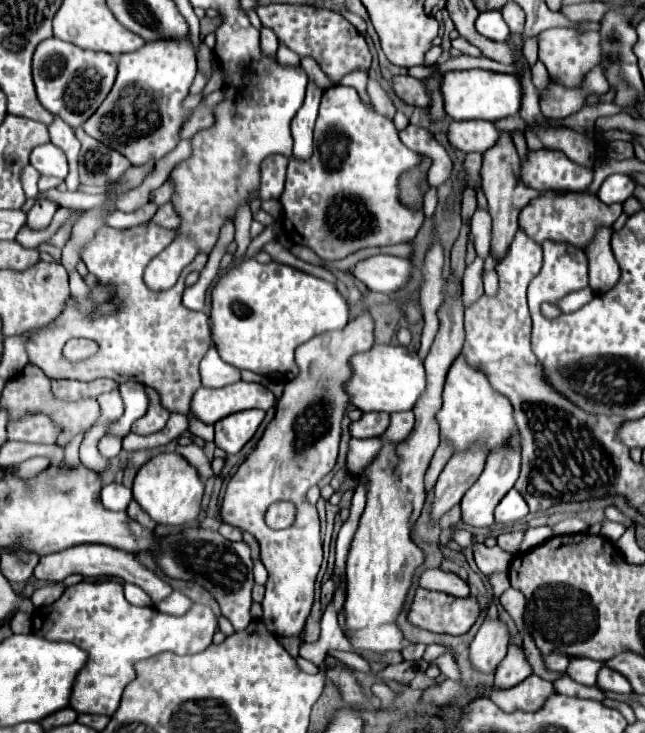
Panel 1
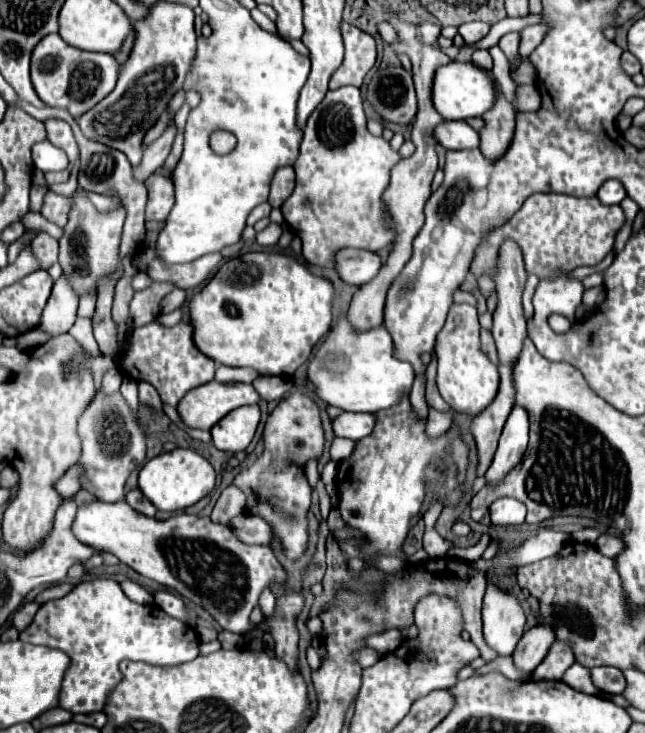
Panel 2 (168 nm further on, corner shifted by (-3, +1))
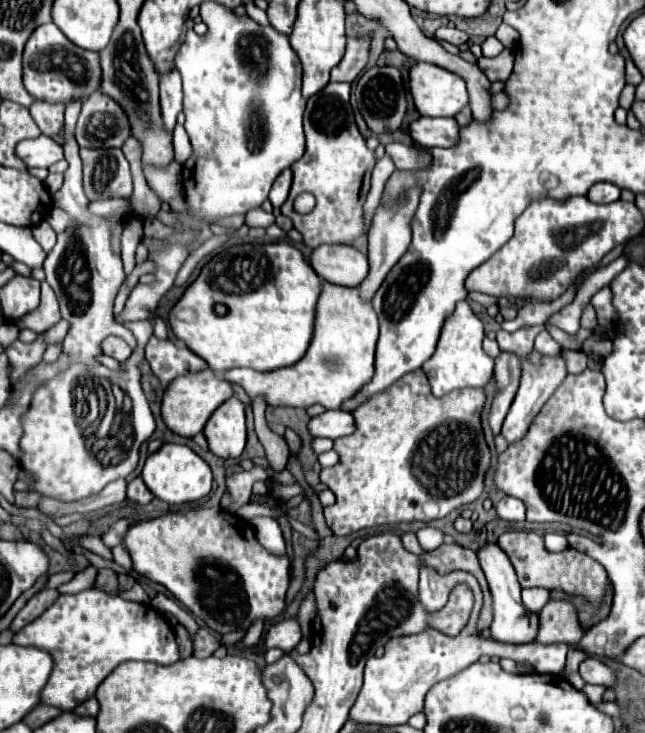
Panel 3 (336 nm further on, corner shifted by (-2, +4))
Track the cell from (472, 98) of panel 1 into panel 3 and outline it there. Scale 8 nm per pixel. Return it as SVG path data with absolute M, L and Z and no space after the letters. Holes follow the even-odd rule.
M416 62L408 84L420 116L456 116L468 104L464 80L440 66Z

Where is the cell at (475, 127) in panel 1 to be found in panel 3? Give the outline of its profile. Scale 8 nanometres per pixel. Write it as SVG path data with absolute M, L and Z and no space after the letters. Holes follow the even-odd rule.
M418 118L408 126L408 132L424 148L450 148L458 142L458 128L454 118Z

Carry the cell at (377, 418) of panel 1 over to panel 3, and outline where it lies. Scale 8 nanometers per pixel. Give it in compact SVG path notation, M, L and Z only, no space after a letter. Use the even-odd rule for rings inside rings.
M326 410L320 416L310 418L308 422L308 432L312 436L320 436L320 438L340 438L340 436L348 436L354 432L354 418L348 412L342 410Z

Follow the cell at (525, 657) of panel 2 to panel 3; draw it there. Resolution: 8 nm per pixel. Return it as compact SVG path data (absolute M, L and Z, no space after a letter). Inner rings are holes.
M550 600L540 612L538 642L576 644L584 636L578 622L578 610L568 600Z

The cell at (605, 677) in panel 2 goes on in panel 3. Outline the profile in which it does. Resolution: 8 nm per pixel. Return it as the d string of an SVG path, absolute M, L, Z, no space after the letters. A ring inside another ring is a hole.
M592 656L580 664L580 676L588 684L602 684L606 688L612 688L616 684L616 674L604 662Z

